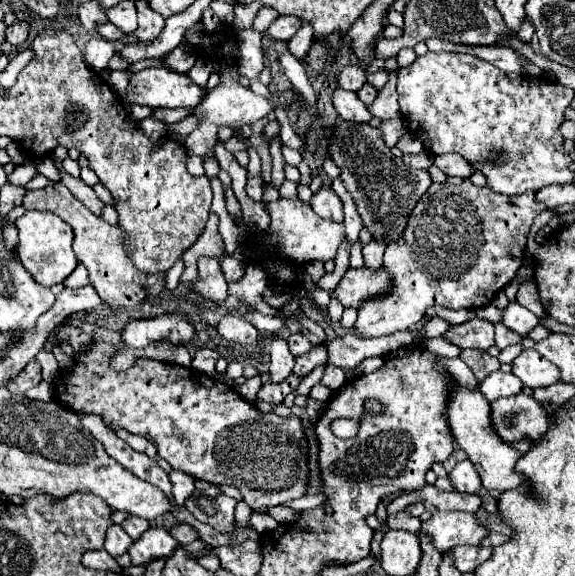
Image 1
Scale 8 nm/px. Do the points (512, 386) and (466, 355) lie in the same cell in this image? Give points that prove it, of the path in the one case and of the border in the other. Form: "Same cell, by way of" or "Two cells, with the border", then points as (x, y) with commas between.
Two cells, with the border (480, 383), (489, 374), (492, 374), (493, 372), (497, 372), (497, 370), (500, 370)

